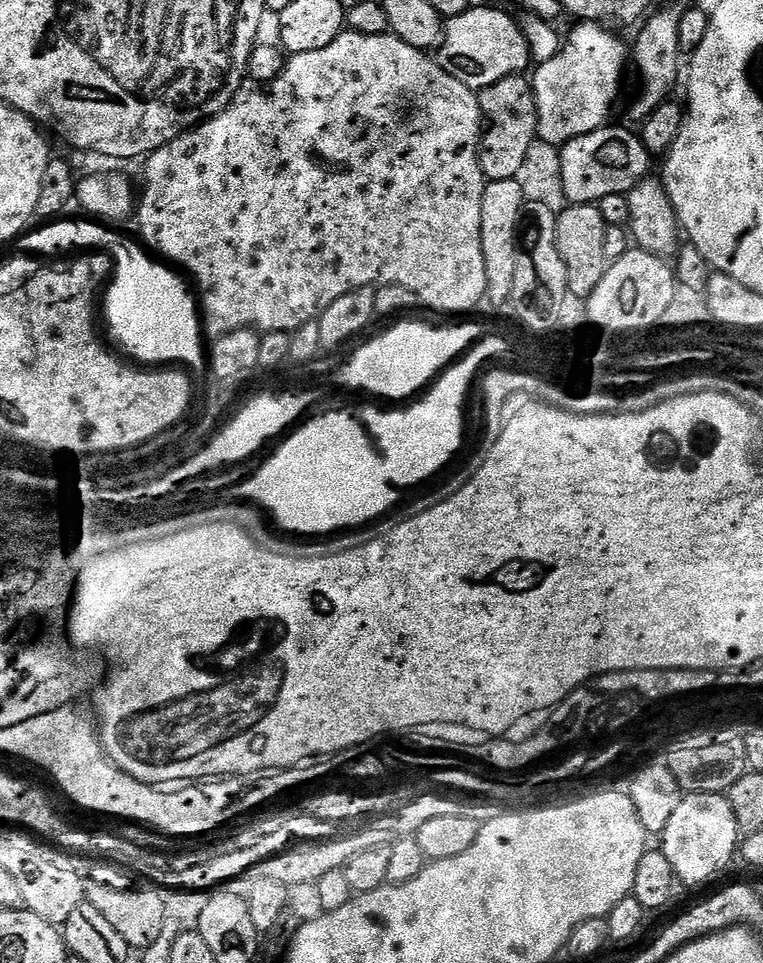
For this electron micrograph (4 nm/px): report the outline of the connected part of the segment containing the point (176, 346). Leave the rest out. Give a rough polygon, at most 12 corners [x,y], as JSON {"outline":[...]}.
{"outline":[[109,230],[102,320],[141,365],[206,364],[197,297]]}

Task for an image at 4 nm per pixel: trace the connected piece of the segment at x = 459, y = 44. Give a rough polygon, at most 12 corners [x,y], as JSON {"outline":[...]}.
{"outline":[[479,5],[445,21],[438,59],[474,90],[527,73],[519,21]]}

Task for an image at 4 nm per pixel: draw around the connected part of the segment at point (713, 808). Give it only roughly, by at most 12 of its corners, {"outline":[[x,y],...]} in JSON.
{"outline":[[690,792],[659,840],[685,889],[718,879],[742,833],[725,793]]}

